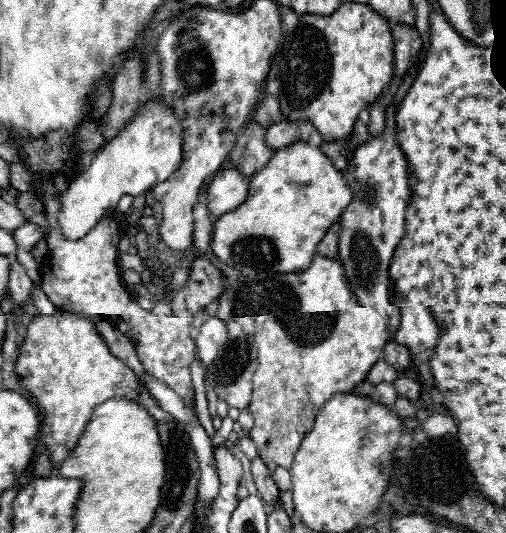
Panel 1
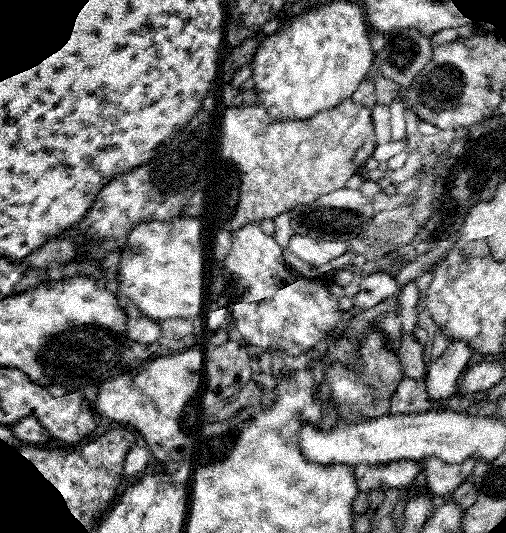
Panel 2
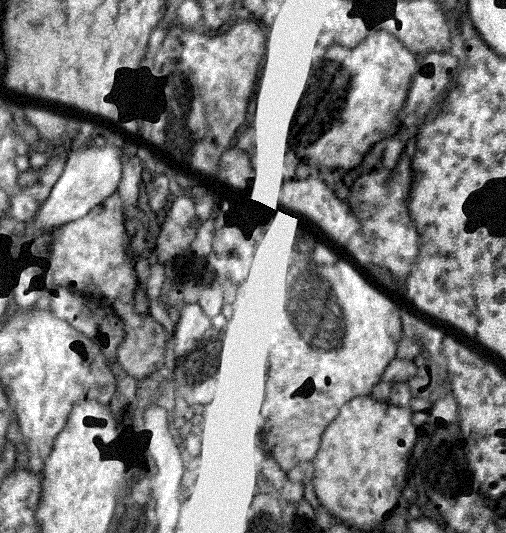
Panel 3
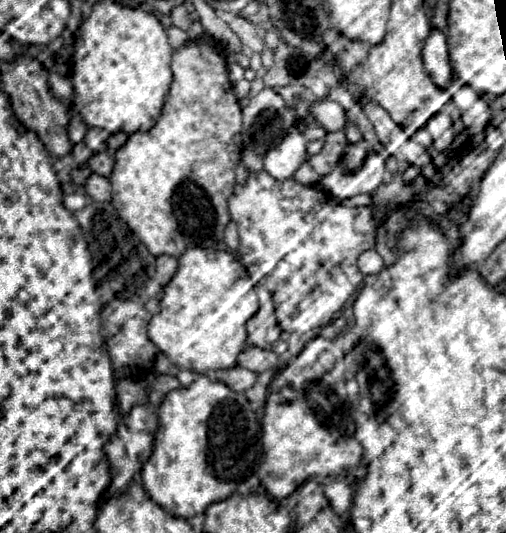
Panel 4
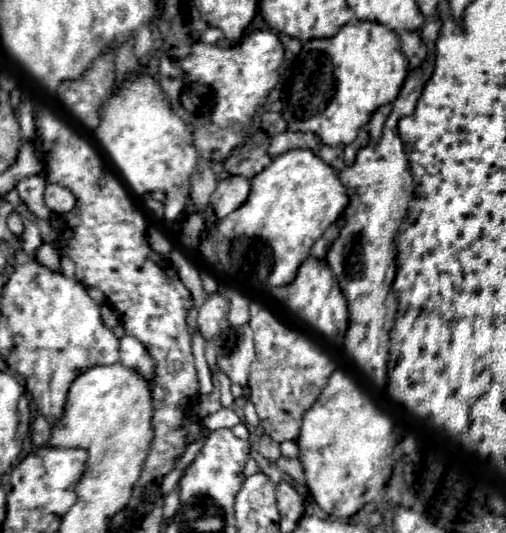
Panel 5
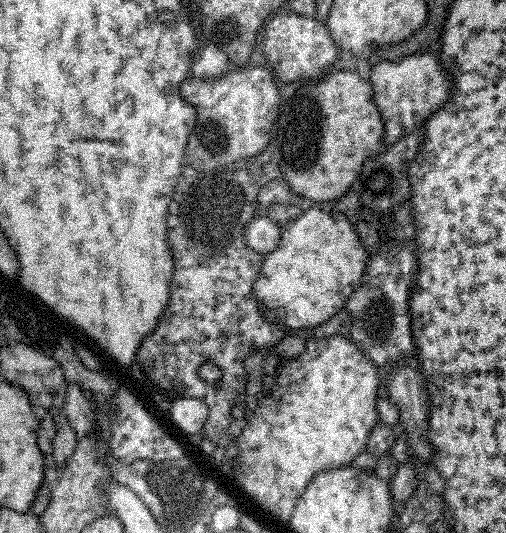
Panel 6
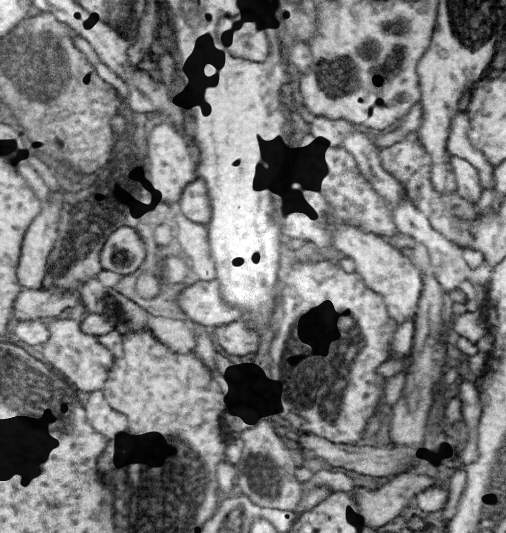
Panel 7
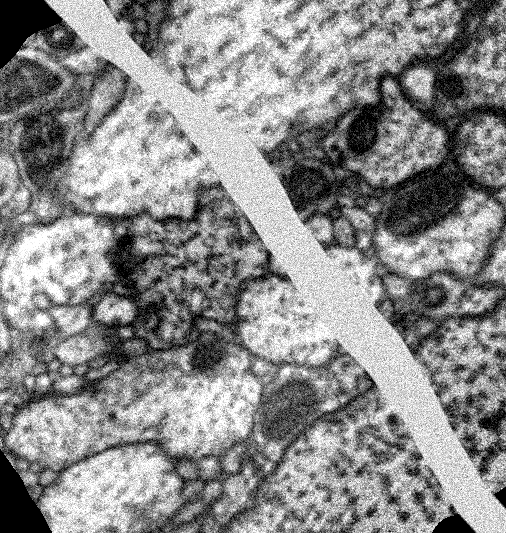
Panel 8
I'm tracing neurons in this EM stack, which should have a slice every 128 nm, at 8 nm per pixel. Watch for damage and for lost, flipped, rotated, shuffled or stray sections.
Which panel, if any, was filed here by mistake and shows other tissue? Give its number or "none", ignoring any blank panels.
7

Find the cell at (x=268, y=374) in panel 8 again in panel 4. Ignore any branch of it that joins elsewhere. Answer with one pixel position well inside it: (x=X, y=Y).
(x=166, y=264)

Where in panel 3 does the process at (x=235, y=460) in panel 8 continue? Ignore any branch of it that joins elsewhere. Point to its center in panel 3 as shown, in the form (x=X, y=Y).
(x=408, y=349)

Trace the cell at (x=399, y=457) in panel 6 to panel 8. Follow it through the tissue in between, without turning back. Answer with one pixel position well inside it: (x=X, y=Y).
(x=212, y=491)

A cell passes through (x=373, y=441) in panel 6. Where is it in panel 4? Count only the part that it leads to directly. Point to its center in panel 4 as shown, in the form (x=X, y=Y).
(x=101, y=163)

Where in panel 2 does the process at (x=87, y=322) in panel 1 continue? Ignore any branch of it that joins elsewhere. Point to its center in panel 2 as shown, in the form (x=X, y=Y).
(x=474, y=298)

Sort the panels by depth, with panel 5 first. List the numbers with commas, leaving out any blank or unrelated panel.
5, 1, 3, 2, 4, 8, 6

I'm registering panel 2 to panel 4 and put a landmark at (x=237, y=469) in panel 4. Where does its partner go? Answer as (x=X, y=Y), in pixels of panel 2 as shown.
(x=67, y=370)

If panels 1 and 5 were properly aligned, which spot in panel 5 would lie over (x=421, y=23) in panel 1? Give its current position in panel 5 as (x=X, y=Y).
(x=429, y=42)

